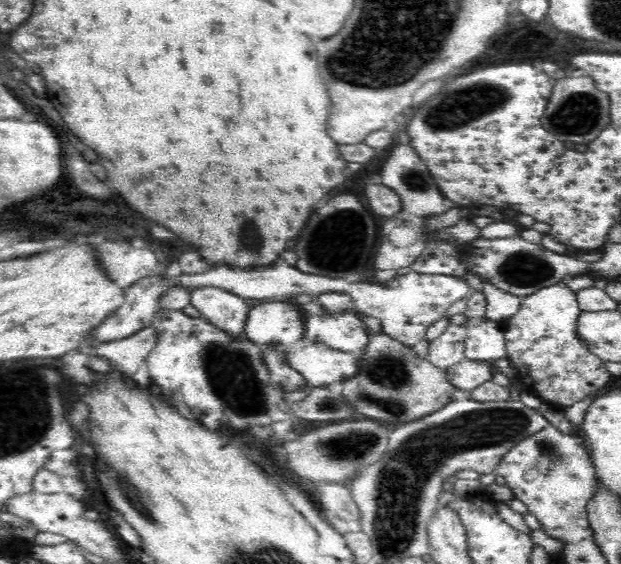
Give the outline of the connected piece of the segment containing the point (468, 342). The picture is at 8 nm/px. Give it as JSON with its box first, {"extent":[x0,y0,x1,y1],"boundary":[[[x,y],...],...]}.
{"extent":[464,318,506,363],"boundary":[[[486,318],[468,325],[467,338],[464,340],[466,358],[489,363],[506,358],[504,329],[504,323]]]}

